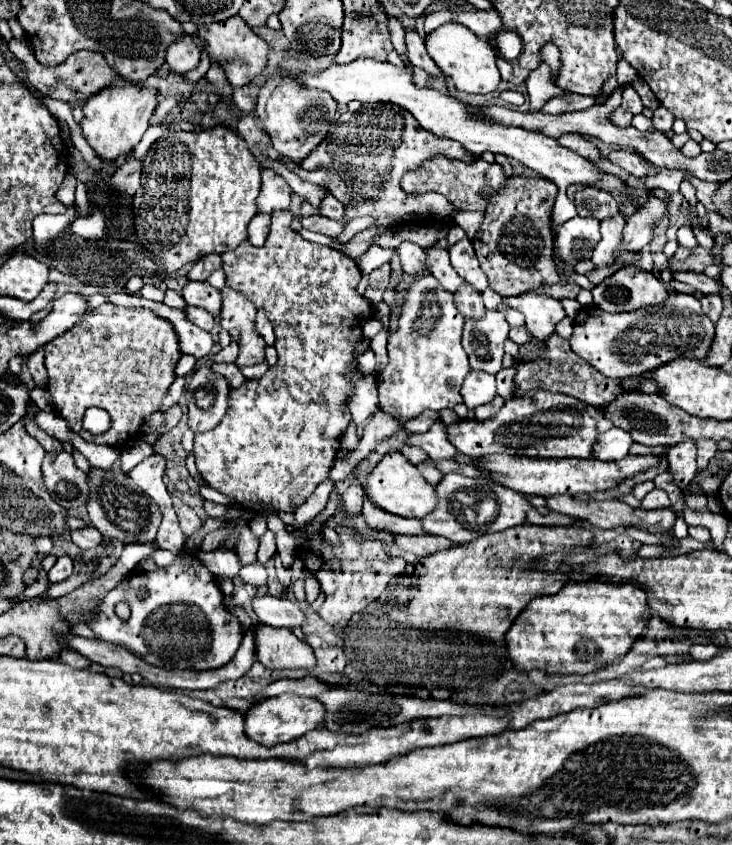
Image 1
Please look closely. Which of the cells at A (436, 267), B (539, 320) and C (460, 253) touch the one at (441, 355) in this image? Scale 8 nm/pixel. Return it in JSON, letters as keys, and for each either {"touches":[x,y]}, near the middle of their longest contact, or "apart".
{"A":{"touches":[439,282]},"B":"apart","C":"apart"}

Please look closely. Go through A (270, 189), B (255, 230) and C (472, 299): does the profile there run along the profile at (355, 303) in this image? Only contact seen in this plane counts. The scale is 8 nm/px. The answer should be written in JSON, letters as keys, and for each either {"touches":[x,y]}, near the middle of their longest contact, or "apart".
{"A":{"touches":[278,210]},"B":{"touches":[266,238]},"C":"apart"}

